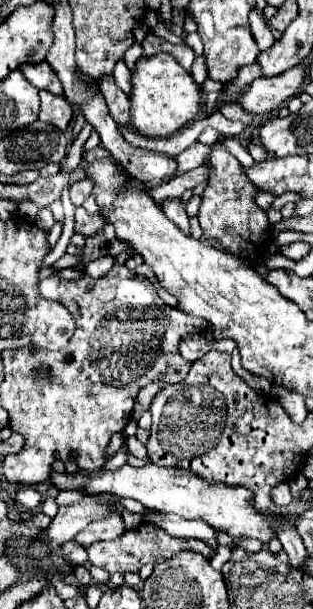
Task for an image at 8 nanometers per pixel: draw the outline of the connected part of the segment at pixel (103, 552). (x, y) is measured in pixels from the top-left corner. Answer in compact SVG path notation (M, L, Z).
M139 525L137 529L125 531L121 537L109 541L97 541L93 545L87 547L89 553L89 563L95 567L103 567L105 571L113 573L139 573L141 565L145 563L165 563L169 561L173 555L177 555L179 551L197 551L201 555L205 555L207 559L213 555L213 549L209 549L209 545L205 545L203 541L192 538L184 539L181 537L169 537L163 529L157 529L157 525Z

